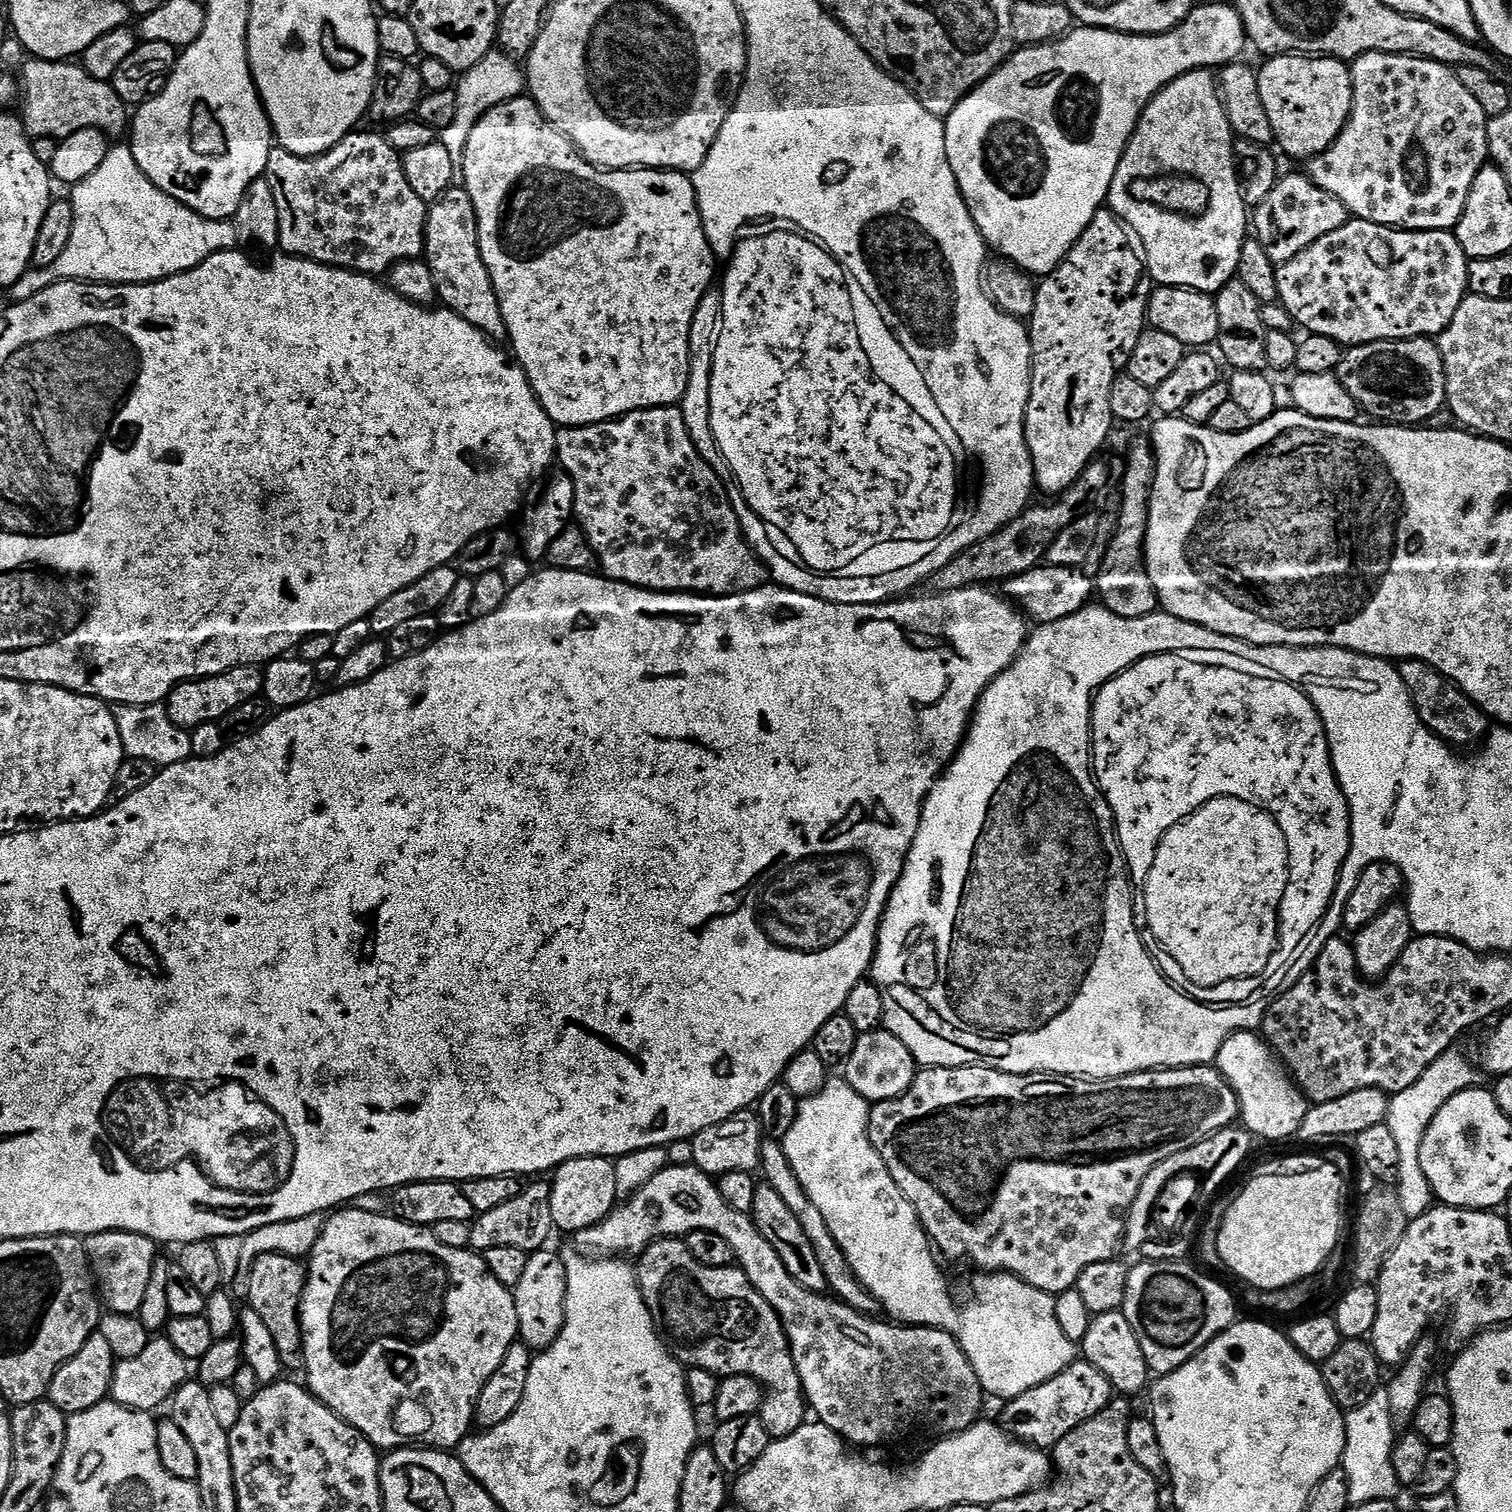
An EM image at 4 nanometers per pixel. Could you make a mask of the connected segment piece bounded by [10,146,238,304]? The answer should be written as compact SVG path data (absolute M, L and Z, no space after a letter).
M109 147L106 162L90 174L81 184L71 189L70 199L74 210L74 230L66 250L62 250L54 266L32 268L10 289L11 299L21 304L34 294L54 286L60 280L83 280L89 284L152 284L156 280L165 280L198 267L206 258L219 252L231 252L237 247L238 233L232 220L211 220L178 202L166 194L134 162L131 147Z

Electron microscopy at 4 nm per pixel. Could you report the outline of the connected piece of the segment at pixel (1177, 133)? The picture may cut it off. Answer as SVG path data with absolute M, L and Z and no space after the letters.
M1197 70L1187 72L1185 76L1180 76L1174 82L1167 84L1146 106L1146 110L1140 115L1140 121L1134 134L1128 140L1122 158L1118 162L1118 170L1114 174L1114 182L1110 182L1106 204L1118 219L1124 221L1133 237L1138 241L1146 261L1147 275L1151 276L1157 285L1169 284L1175 288L1193 288L1199 292L1215 294L1220 292L1222 286L1226 286L1236 276L1238 258L1242 254L1242 246L1250 232L1250 208L1244 203L1244 193L1242 176L1238 171L1234 133L1230 126L1230 118L1224 109L1224 100L1220 96L1217 77L1211 71Z

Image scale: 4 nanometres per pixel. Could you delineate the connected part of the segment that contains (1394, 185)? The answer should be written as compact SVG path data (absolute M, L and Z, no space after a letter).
M1385 52L1362 54L1351 61L1352 70L1352 109L1346 126L1338 134L1331 148L1322 154L1312 157L1306 164L1306 175L1314 182L1314 186L1322 186L1326 194L1334 194L1338 202L1346 206L1346 210L1355 219L1385 224L1388 228L1403 228L1410 232L1442 232L1455 229L1462 218L1462 210L1466 206L1466 198L1470 198L1470 186L1474 186L1474 178L1478 178L1478 170L1486 166L1488 160L1488 143L1486 142L1486 126L1489 116L1484 113L1477 100L1458 82L1455 71L1433 60L1423 60L1420 56L1399 56Z

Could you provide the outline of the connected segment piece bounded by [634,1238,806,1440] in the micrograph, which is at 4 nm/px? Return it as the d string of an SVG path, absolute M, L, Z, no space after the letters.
M680 1238L654 1240L645 1252L639 1253L634 1267L640 1293L650 1310L652 1320L685 1369L706 1370L718 1378L749 1376L757 1380L766 1389L758 1415L772 1440L786 1438L805 1424L806 1397L804 1388L800 1385L800 1375L794 1366L786 1330L770 1302L766 1302L762 1294L758 1294L758 1290L750 1286L750 1278L746 1278L740 1267L702 1266L702 1262L698 1262L694 1254L690 1254L687 1243Z

